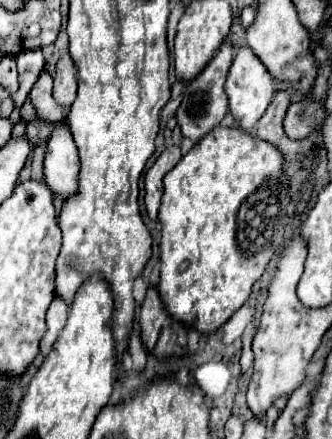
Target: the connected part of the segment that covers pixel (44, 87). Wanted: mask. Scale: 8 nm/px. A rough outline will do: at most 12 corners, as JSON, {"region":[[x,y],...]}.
{"region":[[42,73],[30,91],[38,119],[60,121],[68,107],[52,95],[52,75]]}

